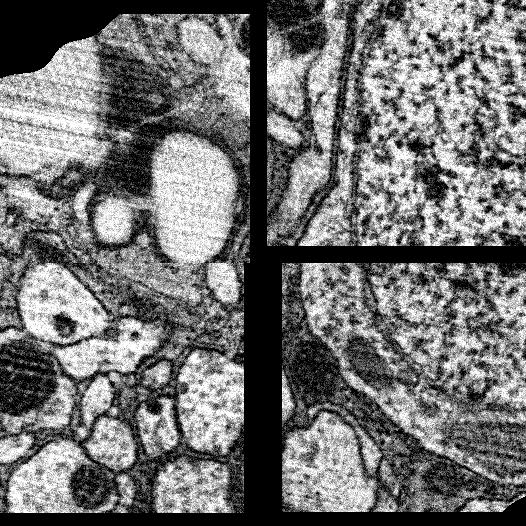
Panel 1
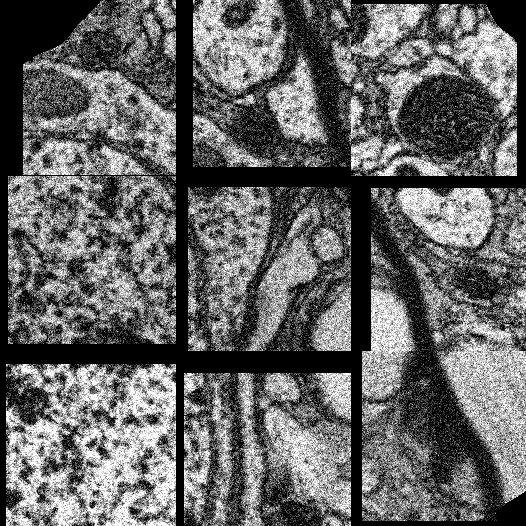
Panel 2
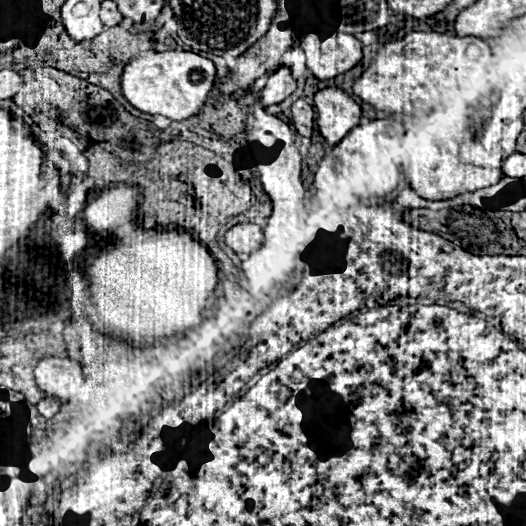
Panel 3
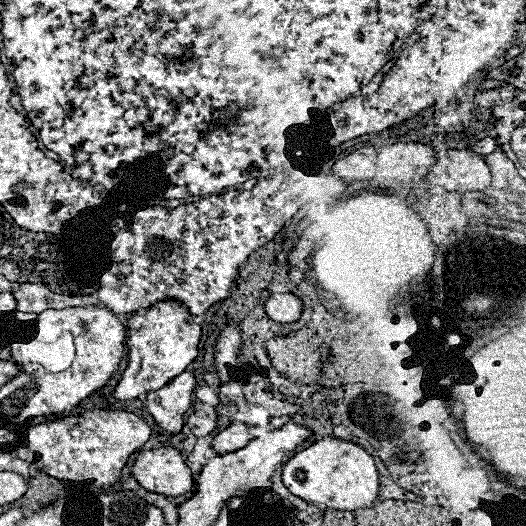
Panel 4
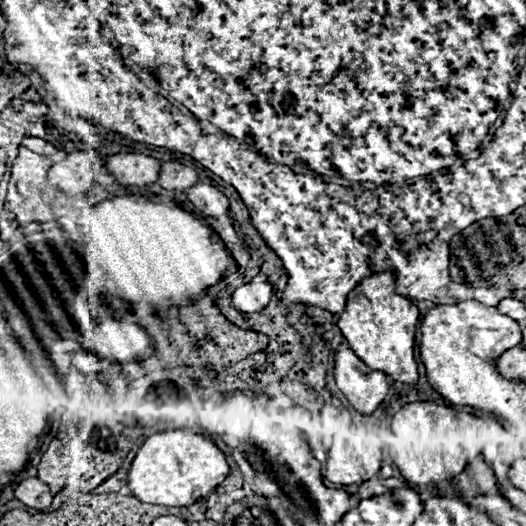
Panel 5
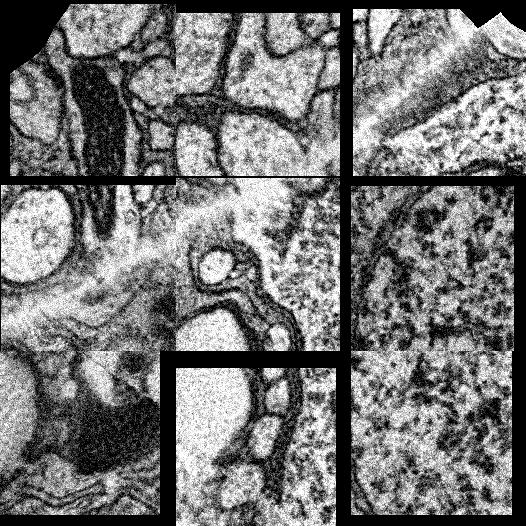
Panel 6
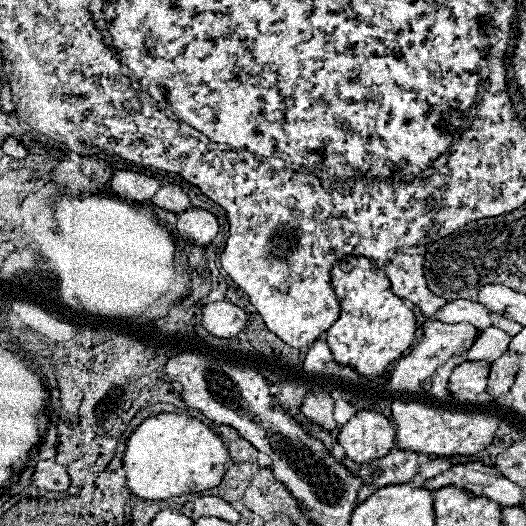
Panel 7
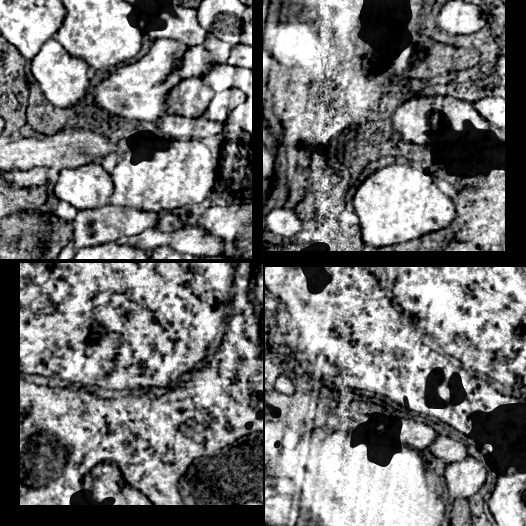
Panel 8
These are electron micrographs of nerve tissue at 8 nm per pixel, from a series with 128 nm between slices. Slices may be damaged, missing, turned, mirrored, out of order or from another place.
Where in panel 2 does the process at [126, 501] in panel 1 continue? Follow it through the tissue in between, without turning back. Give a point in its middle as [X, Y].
[338, 17]

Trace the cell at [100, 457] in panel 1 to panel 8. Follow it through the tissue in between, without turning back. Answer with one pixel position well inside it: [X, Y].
[88, 187]

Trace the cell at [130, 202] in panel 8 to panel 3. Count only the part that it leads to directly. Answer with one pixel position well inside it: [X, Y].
[407, 73]

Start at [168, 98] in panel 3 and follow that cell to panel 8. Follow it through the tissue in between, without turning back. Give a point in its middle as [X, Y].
[396, 204]

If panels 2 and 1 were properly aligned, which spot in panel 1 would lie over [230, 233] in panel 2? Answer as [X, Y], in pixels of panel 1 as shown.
[338, 290]

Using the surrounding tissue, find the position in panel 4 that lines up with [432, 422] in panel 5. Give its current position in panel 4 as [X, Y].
[109, 429]

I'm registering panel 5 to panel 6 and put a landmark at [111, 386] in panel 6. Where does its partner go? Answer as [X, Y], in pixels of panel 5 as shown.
[78, 309]

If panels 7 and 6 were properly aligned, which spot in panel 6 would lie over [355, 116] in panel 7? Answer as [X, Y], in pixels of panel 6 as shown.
[445, 274]

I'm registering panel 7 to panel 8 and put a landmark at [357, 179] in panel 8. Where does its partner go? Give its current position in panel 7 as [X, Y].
[123, 432]

